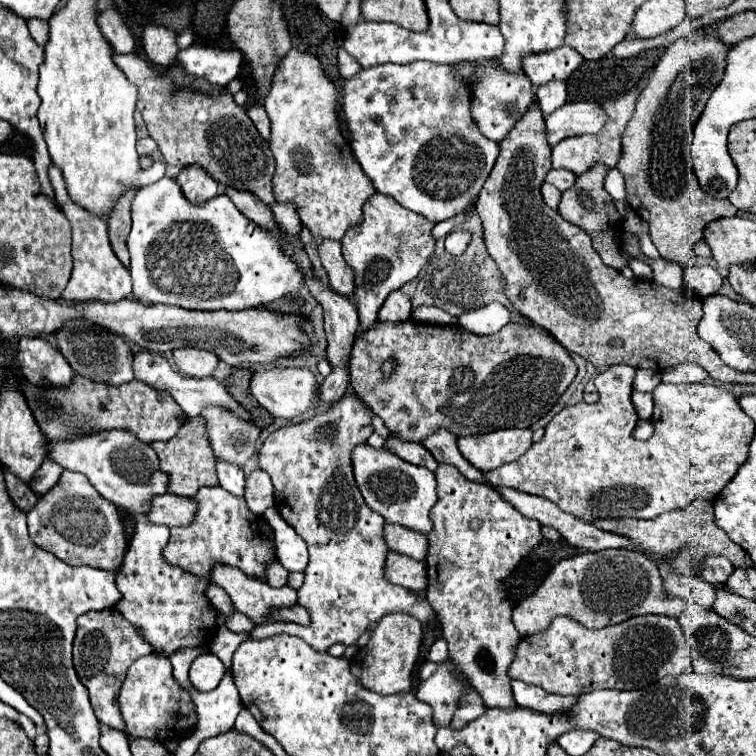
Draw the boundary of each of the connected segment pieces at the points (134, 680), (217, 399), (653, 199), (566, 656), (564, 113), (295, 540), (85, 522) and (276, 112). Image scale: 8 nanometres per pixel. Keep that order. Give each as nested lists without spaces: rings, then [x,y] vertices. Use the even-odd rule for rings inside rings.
[[[144,655],[136,659],[128,673],[126,679],[120,687],[118,695],[120,703],[120,713],[126,723],[126,731],[134,739],[180,739],[188,731],[192,731],[198,725],[198,715],[196,707],[192,705],[190,693],[174,679],[172,675],[172,663],[170,659],[156,657],[156,655]],[[178,721],[184,721],[178,725]]]
[[[148,351],[136,353],[136,357],[134,357],[134,373],[136,373],[136,379],[152,385],[154,389],[168,391],[176,399],[176,403],[184,409],[184,413],[188,417],[198,417],[200,409],[204,405],[222,405],[222,407],[228,407],[228,409],[236,411],[242,419],[246,419],[246,421],[250,419],[248,413],[232,399],[232,395],[228,395],[226,387],[220,381],[216,381],[212,377],[208,377],[208,379],[190,379],[190,377],[184,377],[182,373],[178,373],[176,369],[172,369],[170,363],[162,355],[158,355],[158,353],[148,353]]]
[[[704,27],[692,37],[678,39],[666,47],[656,71],[638,97],[634,115],[622,137],[624,149],[618,171],[626,179],[628,203],[648,221],[650,237],[660,257],[682,267],[696,263],[692,245],[702,239],[702,231],[710,221],[738,213],[728,199],[712,199],[700,189],[690,163],[692,129],[708,97],[724,77],[728,49],[712,27]]]
[[[640,615],[596,631],[586,629],[570,617],[556,617],[546,631],[520,639],[516,647],[516,657],[508,667],[508,675],[512,679],[538,685],[548,693],[580,695],[594,689],[644,689],[664,675],[680,675],[688,663],[688,643],[684,637],[684,629],[676,617]]]
[[[588,101],[582,103],[566,103],[546,119],[546,141],[554,147],[558,141],[582,135],[582,133],[598,133],[606,123],[606,113]]]
[[[268,507],[266,513],[264,513],[264,519],[274,529],[274,539],[276,539],[276,549],[278,549],[280,563],[286,569],[304,571],[306,565],[308,565],[306,541],[298,533],[294,533],[294,529],[286,521],[282,521],[276,507]]]
[[[62,471],[60,481],[38,499],[26,517],[30,539],[66,565],[88,565],[114,571],[124,561],[128,539],[120,523],[118,509],[108,499],[100,497],[100,493],[80,473]]]
[[[292,49],[278,65],[264,109],[272,121],[268,145],[276,157],[274,199],[292,203],[316,239],[340,241],[350,227],[362,223],[362,205],[376,189],[340,133],[336,97],[336,87],[324,75],[320,61],[310,53]]]

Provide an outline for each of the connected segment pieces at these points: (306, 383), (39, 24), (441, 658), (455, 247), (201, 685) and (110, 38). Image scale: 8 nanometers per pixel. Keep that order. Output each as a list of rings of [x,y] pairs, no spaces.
[[[274,367],[274,369],[260,369],[260,371],[252,371],[252,379],[250,379],[250,393],[254,395],[254,399],[268,409],[268,413],[272,413],[274,417],[282,417],[282,419],[294,419],[298,415],[302,415],[304,411],[310,409],[310,405],[314,405],[314,409],[324,409],[328,411],[330,407],[324,407],[324,403],[318,397],[318,383],[314,379],[314,375],[308,369],[296,369],[296,367]]]
[[[30,19],[28,29],[30,29],[30,35],[38,41],[38,45],[44,47],[48,41],[48,23],[40,21],[40,19]]]
[[[438,639],[432,647],[430,647],[430,653],[428,653],[428,661],[434,661],[434,663],[444,663],[448,659],[448,645],[444,639]]]
[[[454,231],[450,235],[446,235],[446,251],[452,255],[460,255],[466,251],[468,243],[470,243],[470,231]]]
[[[202,653],[190,667],[190,683],[198,691],[212,691],[224,677],[224,663],[212,653]]]
[[[108,7],[108,9],[100,11],[98,13],[98,27],[114,51],[118,51],[118,53],[134,51],[134,37],[128,31],[128,27],[124,25],[124,21],[116,9]]]

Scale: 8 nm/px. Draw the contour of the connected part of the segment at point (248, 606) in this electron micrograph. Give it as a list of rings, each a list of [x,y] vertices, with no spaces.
[[[216,565],[212,583],[220,585],[232,599],[234,609],[244,613],[256,625],[268,623],[270,615],[282,607],[294,607],[298,603],[292,587],[274,589],[262,579],[248,577],[236,567]]]

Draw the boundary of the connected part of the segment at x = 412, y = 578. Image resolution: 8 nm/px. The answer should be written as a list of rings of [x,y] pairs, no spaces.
[[[390,551],[386,557],[386,565],[384,565],[384,577],[386,581],[418,591],[418,589],[426,589],[428,579],[426,579],[426,563],[424,561],[416,561],[412,557],[406,557],[402,553]]]

